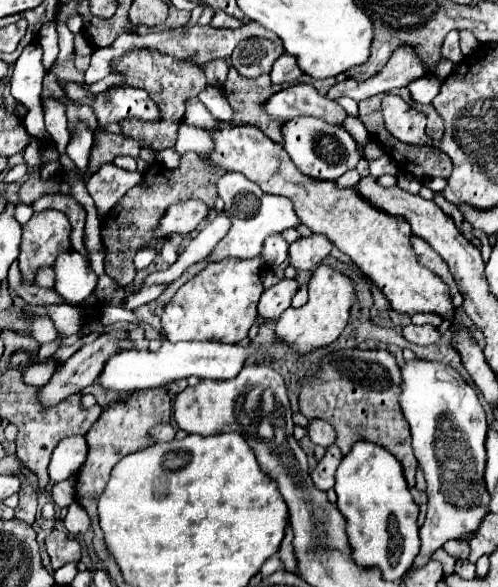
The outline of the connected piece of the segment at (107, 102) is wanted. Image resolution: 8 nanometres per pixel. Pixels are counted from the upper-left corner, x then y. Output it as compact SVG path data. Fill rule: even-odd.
M66 82L64 90L72 102L90 104L100 126L120 124L126 118L138 118L142 122L162 122L156 102L152 102L152 98L142 88L110 86L108 90L94 94L88 90L88 84Z

